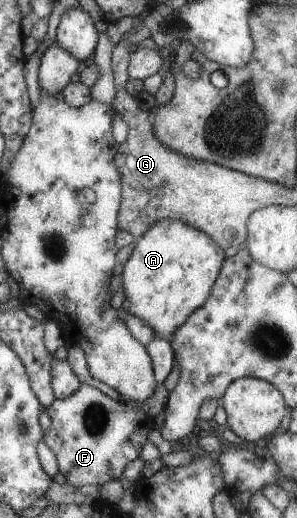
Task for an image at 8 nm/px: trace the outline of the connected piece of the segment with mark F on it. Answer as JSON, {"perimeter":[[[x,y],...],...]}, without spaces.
{"perimeter":[[[81,385],[76,392],[63,399],[56,399],[44,408],[50,417],[50,428],[43,431],[42,440],[53,452],[57,470],[64,476],[65,484],[84,486],[102,485],[112,479],[120,479],[126,464],[139,456],[142,445],[147,441],[146,433],[155,422],[141,419],[138,407],[133,403],[112,400],[90,385]]]}

